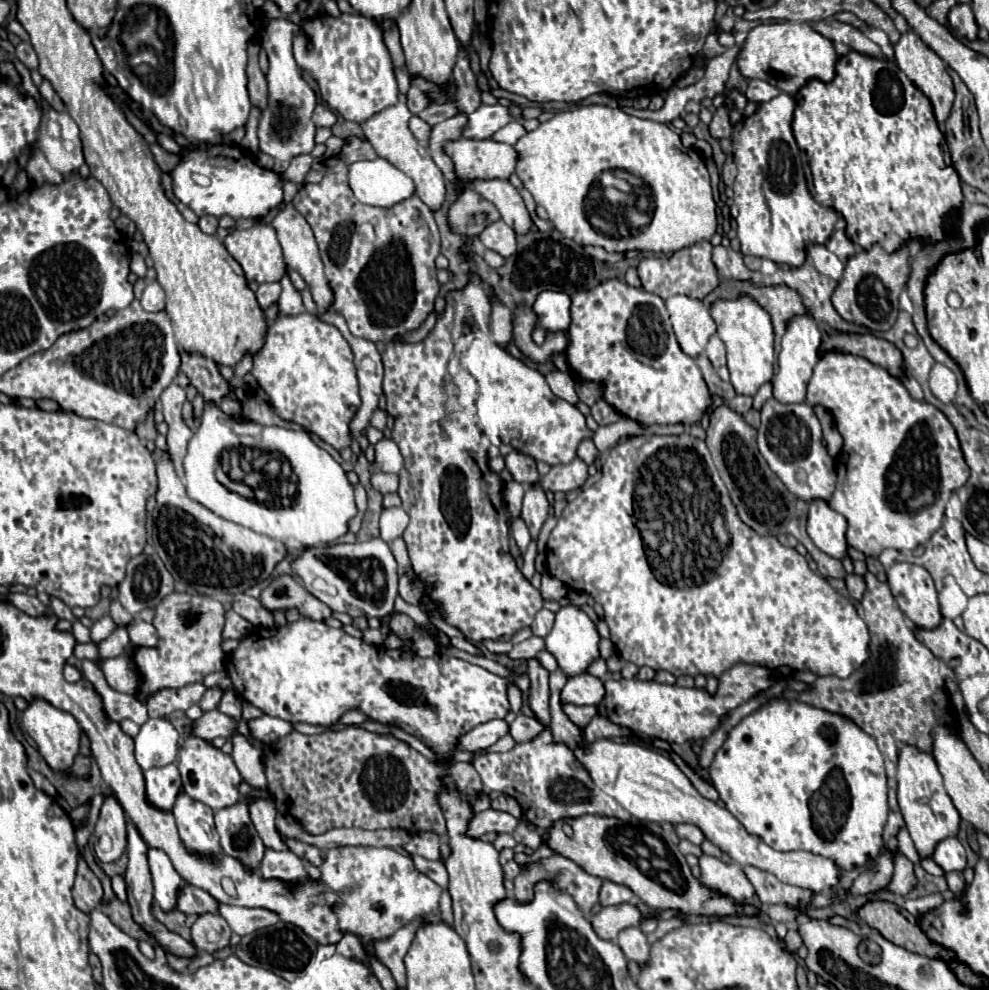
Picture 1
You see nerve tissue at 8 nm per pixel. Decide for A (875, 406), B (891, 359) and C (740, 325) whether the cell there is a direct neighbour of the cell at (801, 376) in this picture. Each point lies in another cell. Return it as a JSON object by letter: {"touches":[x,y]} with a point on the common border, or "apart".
{"A":{"touches":[809,379]},"B":{"touches":[820,342]},"C":{"touches":[775,368]}}

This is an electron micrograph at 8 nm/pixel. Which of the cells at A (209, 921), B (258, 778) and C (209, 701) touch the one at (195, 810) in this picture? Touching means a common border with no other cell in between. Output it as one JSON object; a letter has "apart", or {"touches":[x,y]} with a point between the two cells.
{"A":"apart","B":"apart","C":"apart"}

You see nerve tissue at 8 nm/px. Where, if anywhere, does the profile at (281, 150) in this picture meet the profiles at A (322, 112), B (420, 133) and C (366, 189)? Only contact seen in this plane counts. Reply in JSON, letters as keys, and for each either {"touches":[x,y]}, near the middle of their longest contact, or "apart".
{"A":{"touches":[312,115]},"B":"apart","C":"apart"}

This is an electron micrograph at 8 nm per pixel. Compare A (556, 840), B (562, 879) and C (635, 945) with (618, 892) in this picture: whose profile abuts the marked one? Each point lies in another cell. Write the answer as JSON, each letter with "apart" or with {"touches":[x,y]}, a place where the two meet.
{"A":{"touches":[620,884]},"B":{"touches":[599,891]},"C":"apart"}

